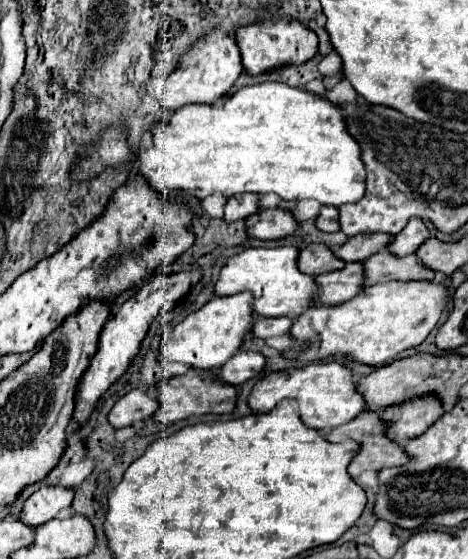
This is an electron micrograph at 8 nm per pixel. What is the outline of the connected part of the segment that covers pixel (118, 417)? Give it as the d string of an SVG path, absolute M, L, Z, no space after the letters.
M130 390L124 394L112 410L108 412L108 422L114 428L124 428L124 426L134 426L146 418L150 418L156 412L156 400L144 394L142 390Z

